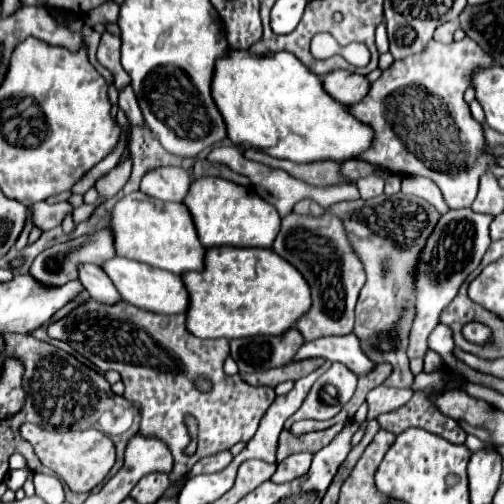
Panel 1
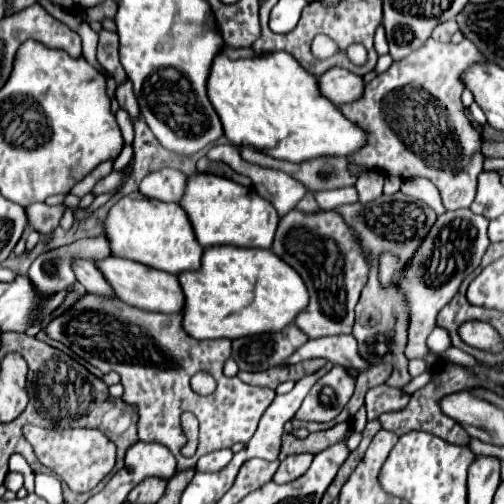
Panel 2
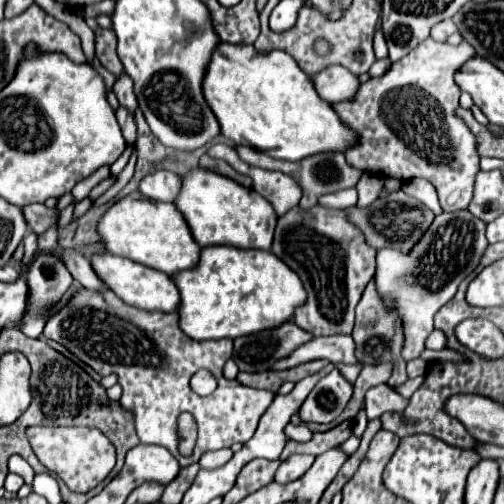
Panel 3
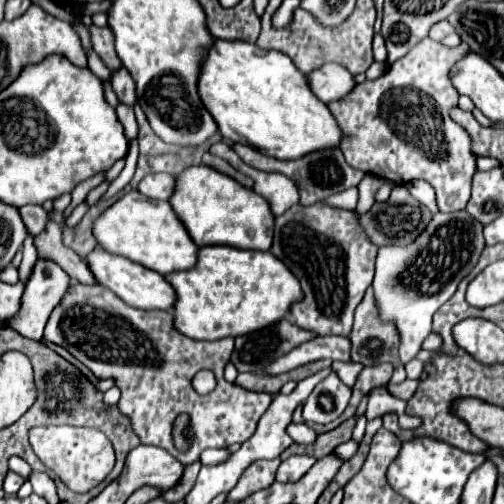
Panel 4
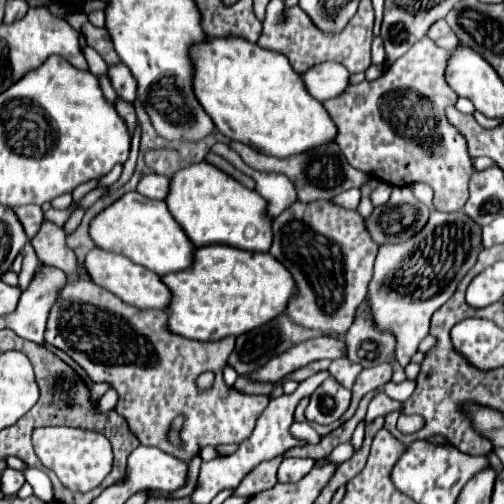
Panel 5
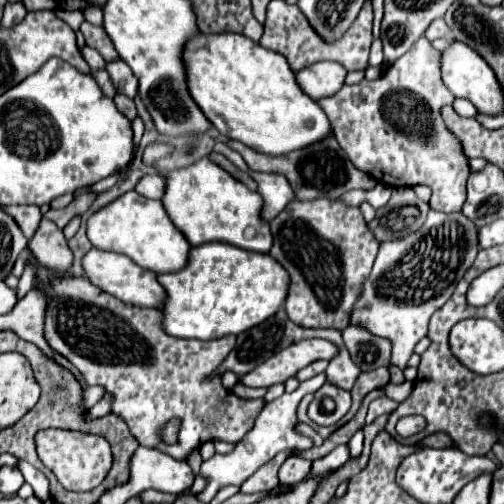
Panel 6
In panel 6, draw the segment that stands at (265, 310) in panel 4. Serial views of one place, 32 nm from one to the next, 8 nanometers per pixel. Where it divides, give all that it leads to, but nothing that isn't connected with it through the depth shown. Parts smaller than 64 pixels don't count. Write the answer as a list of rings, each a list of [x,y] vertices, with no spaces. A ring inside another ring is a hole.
[[[210,242],[210,244],[202,244],[202,246],[196,246],[192,248],[192,264],[180,272],[172,272],[172,274],[164,274],[164,276],[158,276],[160,284],[166,288],[168,292],[168,300],[164,302],[164,330],[172,336],[178,336],[178,338],[196,338],[196,340],[216,340],[216,338],[222,338],[222,336],[228,336],[228,334],[242,334],[262,322],[266,322],[268,318],[272,318],[286,302],[286,296],[288,296],[288,290],[290,290],[290,276],[288,272],[282,268],[282,264],[278,264],[270,254],[260,254],[260,252],[248,252],[248,250],[242,250],[242,248],[236,248],[232,244],[222,244],[222,242]]]

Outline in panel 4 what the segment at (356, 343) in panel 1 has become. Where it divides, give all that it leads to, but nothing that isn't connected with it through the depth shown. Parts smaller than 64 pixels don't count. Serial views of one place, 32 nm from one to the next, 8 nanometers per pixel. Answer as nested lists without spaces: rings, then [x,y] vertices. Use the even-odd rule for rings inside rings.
[[[316,336],[316,338],[300,344],[292,352],[288,352],[286,356],[274,360],[264,372],[266,374],[290,372],[292,368],[302,366],[304,362],[314,362],[320,358],[328,358],[332,362],[336,362],[336,360],[352,362],[350,350],[352,350],[352,342],[346,336]]]

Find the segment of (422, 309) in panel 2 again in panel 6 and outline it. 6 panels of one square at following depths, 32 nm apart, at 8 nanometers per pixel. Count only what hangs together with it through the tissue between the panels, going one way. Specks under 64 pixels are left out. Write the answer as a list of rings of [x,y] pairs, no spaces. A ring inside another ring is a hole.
[[[430,210],[424,226],[410,236],[380,244],[364,294],[352,312],[352,324],[368,328],[376,336],[392,340],[392,364],[406,368],[414,346],[428,334],[432,314],[452,296],[456,282],[472,268],[478,244],[478,228],[462,212],[444,214]]]

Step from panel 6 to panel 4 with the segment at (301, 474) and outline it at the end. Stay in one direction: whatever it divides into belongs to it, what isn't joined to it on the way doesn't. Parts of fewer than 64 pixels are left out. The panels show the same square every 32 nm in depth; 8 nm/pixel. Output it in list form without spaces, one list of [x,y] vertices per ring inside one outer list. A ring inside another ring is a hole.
[[[302,454],[302,456],[290,456],[288,460],[284,460],[276,472],[276,480],[278,482],[296,482],[300,480],[310,468],[312,464],[316,462],[314,456],[308,456],[308,454]]]

